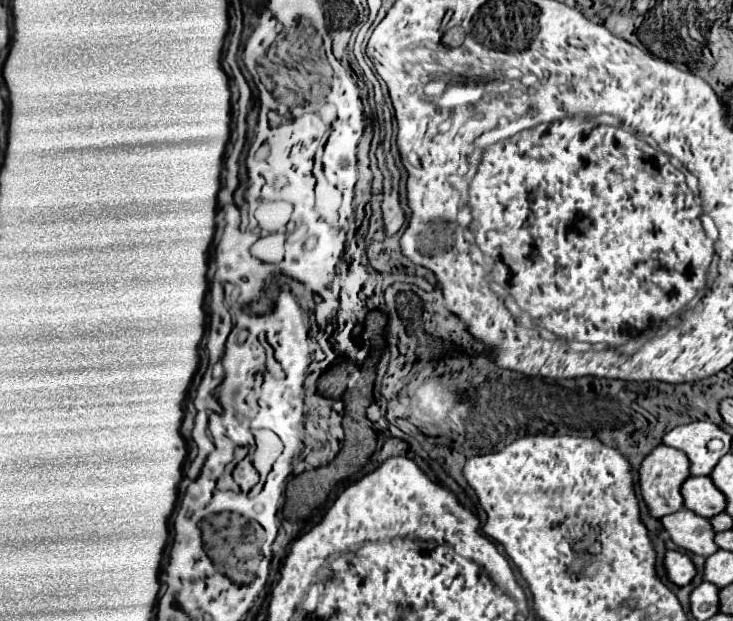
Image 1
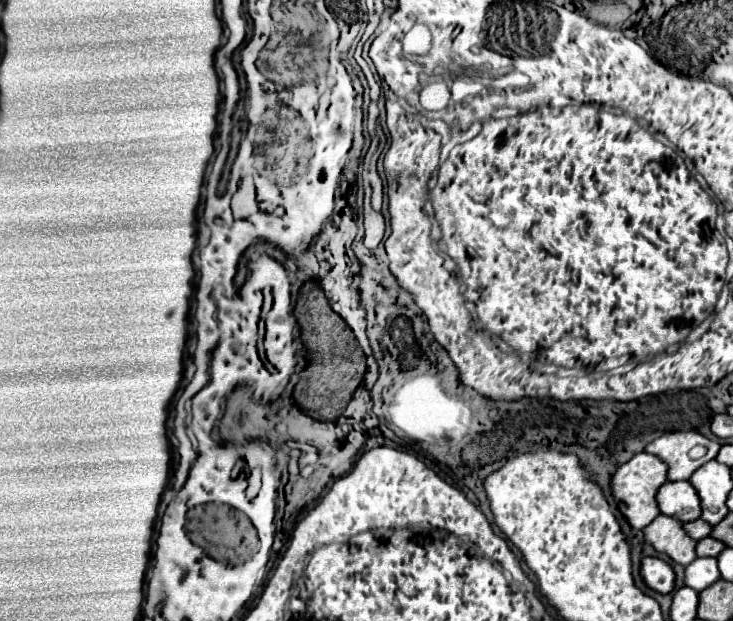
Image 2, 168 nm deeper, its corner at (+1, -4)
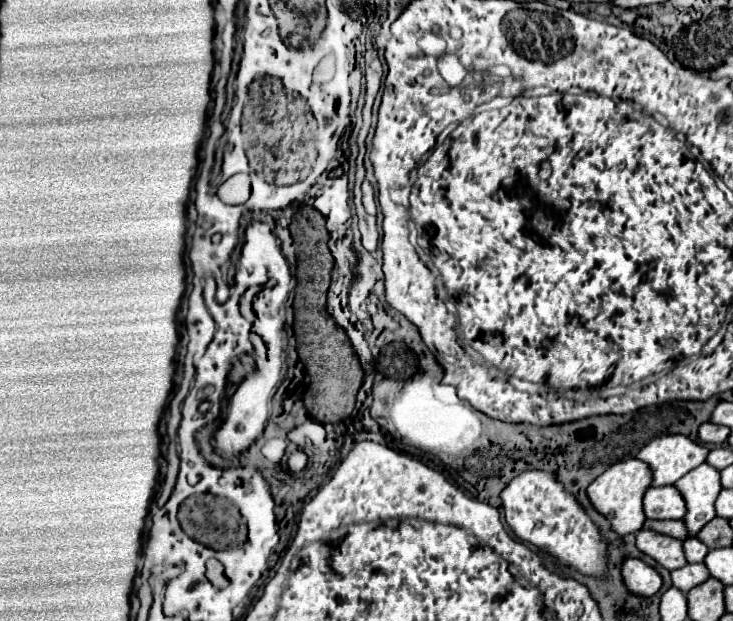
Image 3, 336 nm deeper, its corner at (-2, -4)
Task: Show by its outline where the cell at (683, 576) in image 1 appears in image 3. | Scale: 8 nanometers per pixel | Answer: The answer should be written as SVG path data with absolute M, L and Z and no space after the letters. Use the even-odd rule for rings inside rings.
M625 560L621 566L623 584L631 594L653 596L661 588L661 576L643 560Z

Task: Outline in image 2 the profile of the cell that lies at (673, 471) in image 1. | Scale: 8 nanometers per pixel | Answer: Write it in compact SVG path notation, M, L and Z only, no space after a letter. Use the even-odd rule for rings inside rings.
M640 452L630 462L618 468L618 472L612 478L612 490L614 490L616 502L620 502L620 512L628 518L632 528L638 528L638 530L646 528L660 514L656 494L660 486L666 482L668 482L666 462L662 462L658 456L652 456L648 452Z

